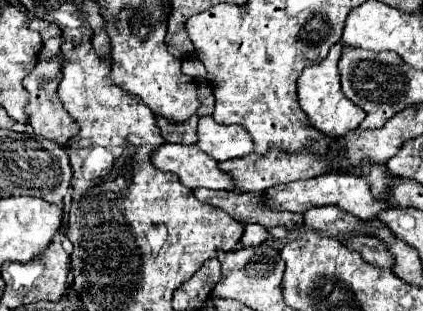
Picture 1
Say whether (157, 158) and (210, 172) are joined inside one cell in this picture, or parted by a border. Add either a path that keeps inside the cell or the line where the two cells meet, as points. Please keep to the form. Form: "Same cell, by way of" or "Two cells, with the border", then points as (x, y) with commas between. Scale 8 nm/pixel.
Same cell, by way of (172, 151), (193, 164)

